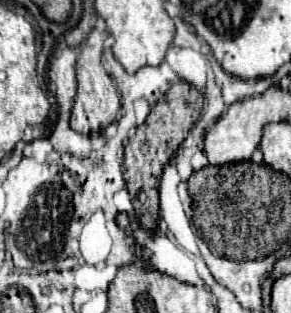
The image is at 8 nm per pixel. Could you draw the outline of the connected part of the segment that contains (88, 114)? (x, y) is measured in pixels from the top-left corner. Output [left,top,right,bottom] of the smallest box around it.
[70,27,120,133]

